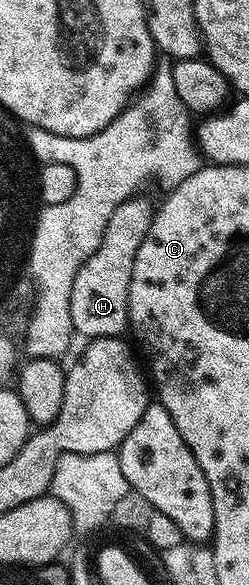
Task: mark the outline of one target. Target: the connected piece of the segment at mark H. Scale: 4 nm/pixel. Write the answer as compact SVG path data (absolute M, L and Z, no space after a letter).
M144 195L134 196L122 203L122 207L110 215L110 223L106 223L98 251L82 263L74 279L74 291L70 291L70 315L73 330L79 336L81 333L84 339L119 337L125 332L134 255L138 255L138 247L142 247L142 239L146 239L146 231L150 231L153 212L154 205Z

